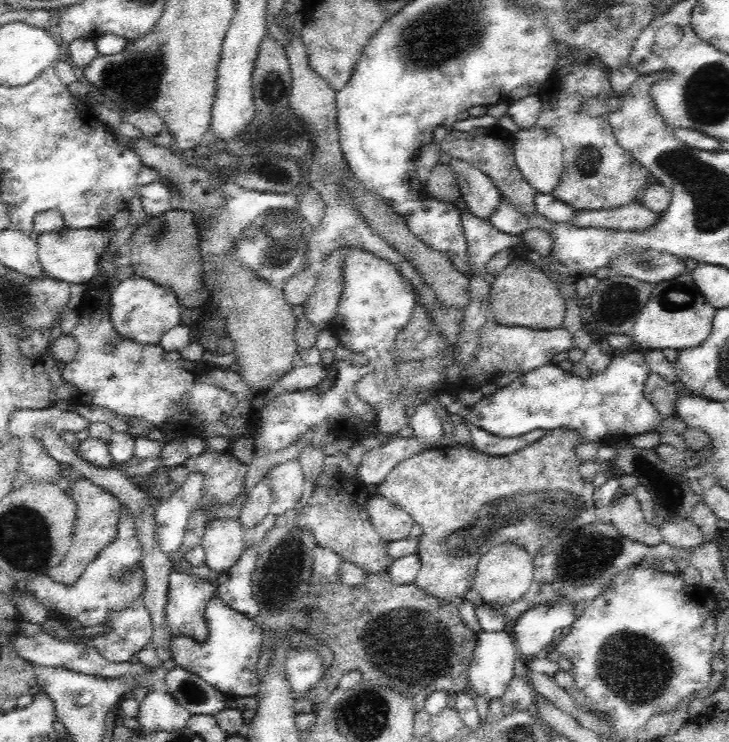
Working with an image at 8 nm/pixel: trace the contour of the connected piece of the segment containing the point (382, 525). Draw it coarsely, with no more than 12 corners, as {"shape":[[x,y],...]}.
{"shape":[[379,493],[367,511],[384,542],[410,535],[412,517]]}

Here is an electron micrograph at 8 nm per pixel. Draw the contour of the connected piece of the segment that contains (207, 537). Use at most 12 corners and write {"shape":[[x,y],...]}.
{"shape":[[236,520],[208,522],[201,547],[212,574],[227,571],[244,552]]}

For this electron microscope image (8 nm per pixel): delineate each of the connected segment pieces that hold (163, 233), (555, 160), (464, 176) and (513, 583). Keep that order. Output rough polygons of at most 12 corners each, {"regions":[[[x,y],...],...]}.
{"regions":[[[187,208],[138,226],[128,262],[184,309],[211,298]],[[534,124],[513,136],[515,163],[538,193],[559,184],[563,144]],[[452,158],[467,210],[482,219],[502,200],[492,179],[473,164]],[[511,542],[479,558],[473,588],[503,608],[531,585],[533,556]]]}

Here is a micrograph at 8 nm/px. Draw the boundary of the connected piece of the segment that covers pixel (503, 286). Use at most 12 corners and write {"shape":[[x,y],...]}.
{"shape":[[528,258],[490,279],[496,322],[562,326],[558,284]]}

